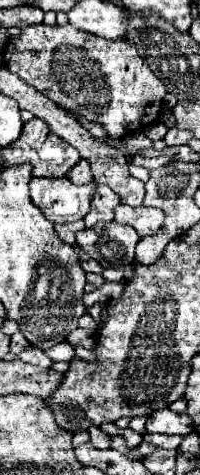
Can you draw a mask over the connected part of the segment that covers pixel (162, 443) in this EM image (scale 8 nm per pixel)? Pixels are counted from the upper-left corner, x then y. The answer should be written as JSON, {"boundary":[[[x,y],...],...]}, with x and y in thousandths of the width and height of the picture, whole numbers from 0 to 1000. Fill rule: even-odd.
{"boundary":[[[720,916],[720,928],[770,933],[790,945],[890,945],[890,937],[910,933],[910,920],[860,920],[860,916]]]}

